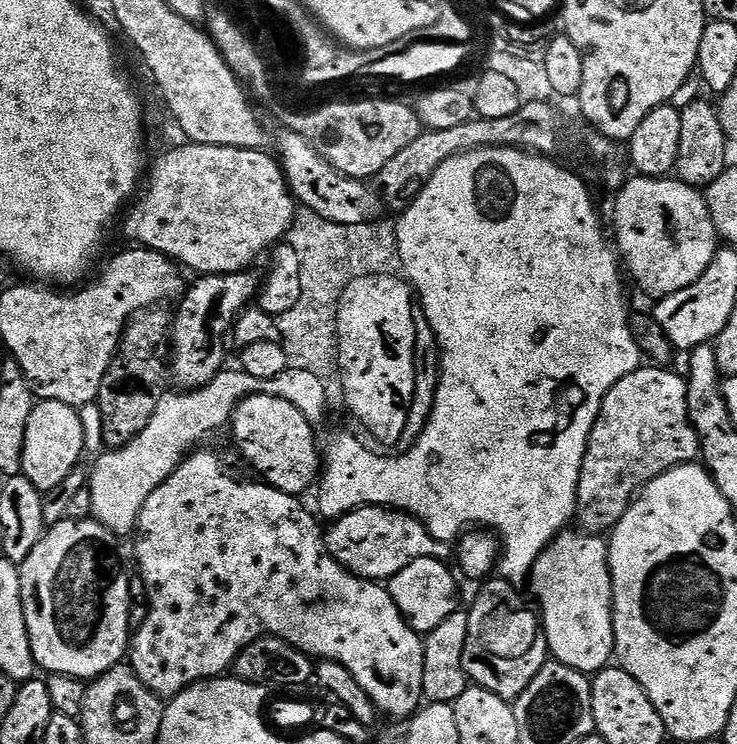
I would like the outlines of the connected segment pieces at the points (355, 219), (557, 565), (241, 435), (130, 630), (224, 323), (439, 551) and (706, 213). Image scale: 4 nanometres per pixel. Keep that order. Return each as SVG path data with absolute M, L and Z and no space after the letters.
M290 130L279 131L276 146L278 142L277 157L281 164L282 171L286 177L288 188L294 198L309 210L318 214L318 216L336 224L342 225L362 225L379 221L382 217L382 206L384 207L381 195L377 194L368 186L365 181L350 179L341 174L321 153L319 149L309 140L304 139L302 135Z
M572 531L561 532L536 559L530 585L532 584L531 591L538 601L549 653L559 663L574 670L595 674L609 667L611 660L608 659L613 659L616 650L608 540L591 531Z
M246 397L231 416L230 429L240 452L252 460L256 468L266 463L276 475L274 486L286 494L296 496L304 492L322 472L322 452L316 449L316 432L312 420L298 408L278 397Z
M65 519L45 531L44 537L30 550L30 558L19 564L20 577L22 578L22 606L26 614L26 630L30 634L30 646L34 650L34 658L45 673L58 676L72 676L76 680L91 682L96 677L106 674L111 668L116 667L129 655L130 645L134 639L134 623L132 624L132 584L128 581L128 572L124 569L122 561L116 557L116 543L118 537L100 524L96 519L69 520Z
M243 270L220 276L204 274L193 288L191 285L183 293L170 333L170 376L181 384L181 389L200 389L225 370L224 339L229 339L238 317L253 303L262 284L261 277L252 272Z
M387 506L356 508L340 517L338 527L341 538L349 540L356 547L357 558L364 560L363 575L377 582L396 576L415 559L432 556L443 562L448 560L449 545L435 540L421 520L403 510Z
M639 175L636 179L631 181L631 192L621 193L620 197L616 200L616 236L615 239L618 241L620 239L619 247L622 249L623 259L626 261L627 271L630 273L632 271L632 276L649 292L650 295L656 296L655 298L663 298L674 294L678 290L682 290L686 286L690 286L694 282L698 282L706 273L709 271L708 268L712 264L712 259L716 256L716 240L718 241L718 233L716 231L716 223L712 220L712 211L708 208L708 201L706 199L705 193L701 191L699 187L693 186L683 179L675 178L676 180L668 180L672 178L657 178L654 176L641 176Z

